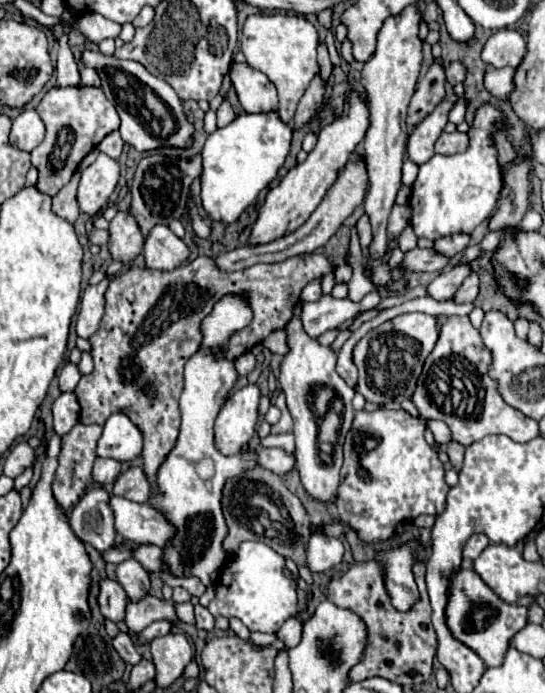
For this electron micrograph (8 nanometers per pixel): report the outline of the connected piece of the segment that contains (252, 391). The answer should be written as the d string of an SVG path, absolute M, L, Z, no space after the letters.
M255 384L231 392L215 420L215 448L221 454L233 456L253 438L259 420L259 398L261 392Z

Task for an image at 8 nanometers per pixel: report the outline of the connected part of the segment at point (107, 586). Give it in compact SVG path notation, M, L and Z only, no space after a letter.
M103 578L99 582L97 602L99 602L99 610L105 618L109 618L113 622L123 620L123 604L127 604L127 594L123 592L119 582Z

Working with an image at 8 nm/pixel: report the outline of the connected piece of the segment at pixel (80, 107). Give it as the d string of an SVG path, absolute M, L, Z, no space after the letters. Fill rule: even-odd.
M69 86L69 88L51 88L45 92L43 100L37 106L47 132L43 142L31 152L31 164L39 170L37 190L55 196L73 176L79 162L113 130L119 128L119 116L115 106L105 98L101 88L89 86Z

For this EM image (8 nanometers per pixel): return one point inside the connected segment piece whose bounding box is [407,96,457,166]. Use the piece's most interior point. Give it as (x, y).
(420, 146)

